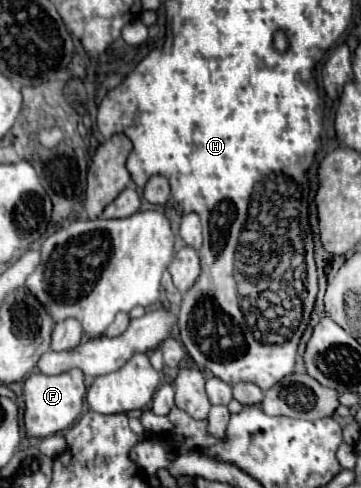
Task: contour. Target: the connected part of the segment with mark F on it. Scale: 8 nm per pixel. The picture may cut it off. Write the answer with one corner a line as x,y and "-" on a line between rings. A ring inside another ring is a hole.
70,370
58,376
46,376
34,372
24,382
24,428
28,438
46,438
54,436
60,430
66,430
78,420
86,396
84,374
80,370

